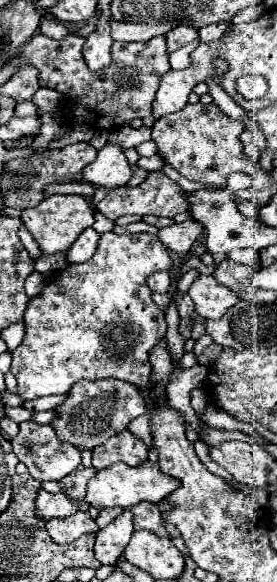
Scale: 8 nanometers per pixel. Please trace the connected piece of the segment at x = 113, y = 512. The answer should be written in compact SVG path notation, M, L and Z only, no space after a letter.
M101 508L101 510L99 510L99 516L97 516L95 522L97 522L99 528L105 528L105 526L107 526L115 516L119 516L121 512L123 512L121 508Z

